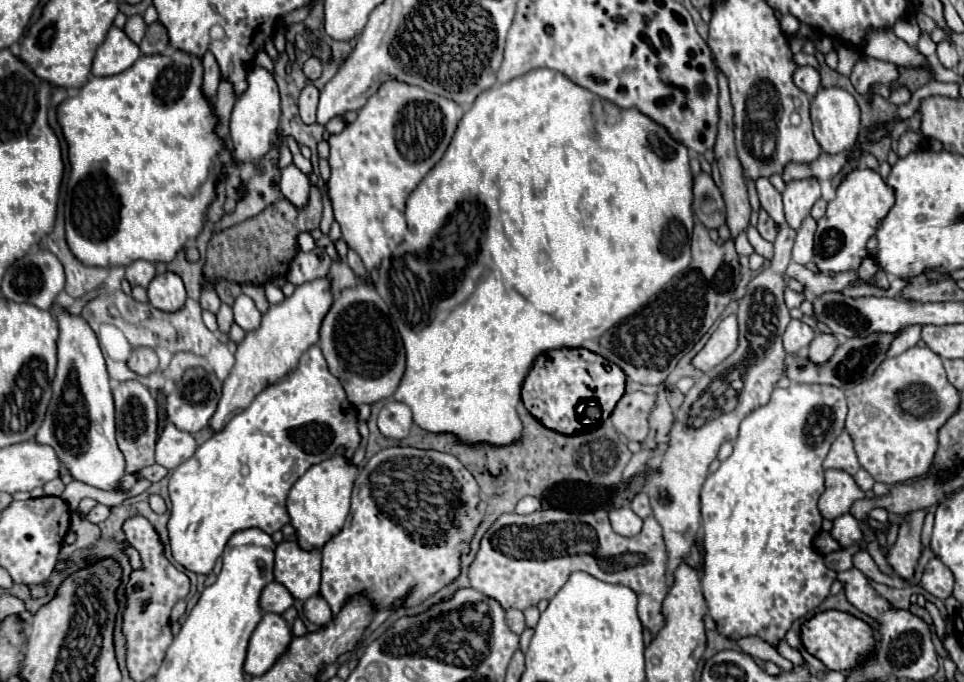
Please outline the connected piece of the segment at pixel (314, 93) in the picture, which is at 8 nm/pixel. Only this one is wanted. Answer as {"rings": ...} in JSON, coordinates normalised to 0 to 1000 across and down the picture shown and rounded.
{"rings":[[[316,125],[316,130],[310,139],[310,166],[314,180],[325,183],[327,180],[327,160],[329,160],[329,148],[331,148],[331,133],[327,130],[327,125]]]}

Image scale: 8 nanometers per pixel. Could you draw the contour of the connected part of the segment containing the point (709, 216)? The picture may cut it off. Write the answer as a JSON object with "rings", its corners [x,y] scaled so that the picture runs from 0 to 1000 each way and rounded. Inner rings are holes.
{"rings":[[[725,254],[719,262],[719,312],[733,336],[744,336],[752,327],[748,280],[733,254]]]}

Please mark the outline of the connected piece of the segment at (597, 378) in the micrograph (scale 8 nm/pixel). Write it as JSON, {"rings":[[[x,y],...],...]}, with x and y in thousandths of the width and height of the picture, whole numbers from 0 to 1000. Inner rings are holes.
{"rings":[[[576,512],[555,526],[540,582],[547,603],[565,626],[584,638],[599,638],[628,617],[646,576],[648,547],[638,532],[609,512]]]}

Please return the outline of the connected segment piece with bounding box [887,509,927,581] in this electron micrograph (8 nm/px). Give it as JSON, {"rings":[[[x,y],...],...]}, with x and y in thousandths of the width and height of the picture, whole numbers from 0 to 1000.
{"rings":[[[947,749],[939,755],[939,764],[933,773],[930,793],[920,802],[920,826],[935,849],[943,852],[947,846],[949,828],[955,817],[955,773],[960,761],[957,749]]]}

